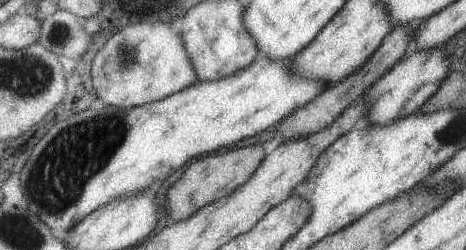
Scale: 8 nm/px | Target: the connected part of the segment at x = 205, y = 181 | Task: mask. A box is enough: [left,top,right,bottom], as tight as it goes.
[165,143,265,223]

